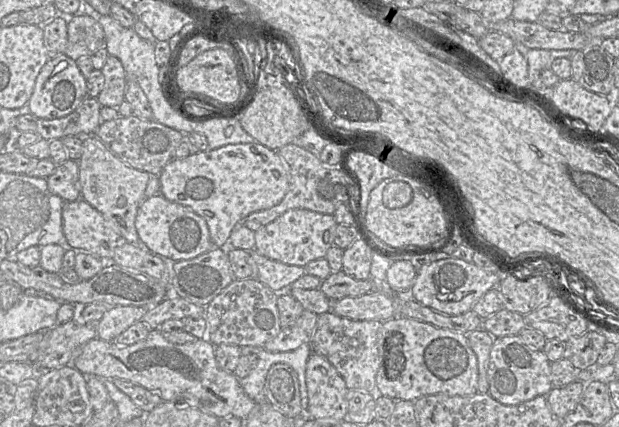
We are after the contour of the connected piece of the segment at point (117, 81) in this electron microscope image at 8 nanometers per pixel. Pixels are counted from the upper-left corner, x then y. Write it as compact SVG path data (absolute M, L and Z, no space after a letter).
M108 55L101 69L104 76L104 87L97 96L101 106L118 108L125 99L126 73L121 61Z

